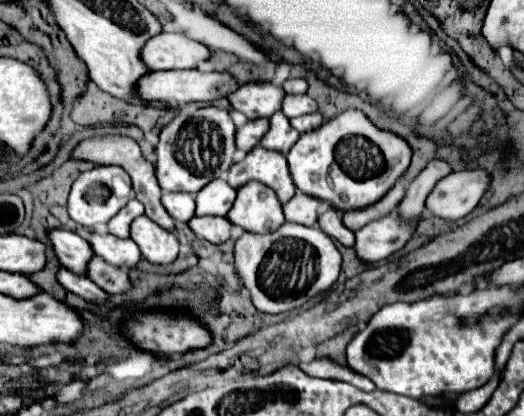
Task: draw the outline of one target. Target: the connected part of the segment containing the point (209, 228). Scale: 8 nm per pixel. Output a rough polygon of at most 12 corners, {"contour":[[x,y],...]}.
{"contour":[[192,217],[188,225],[210,243],[230,239],[228,217]]}

